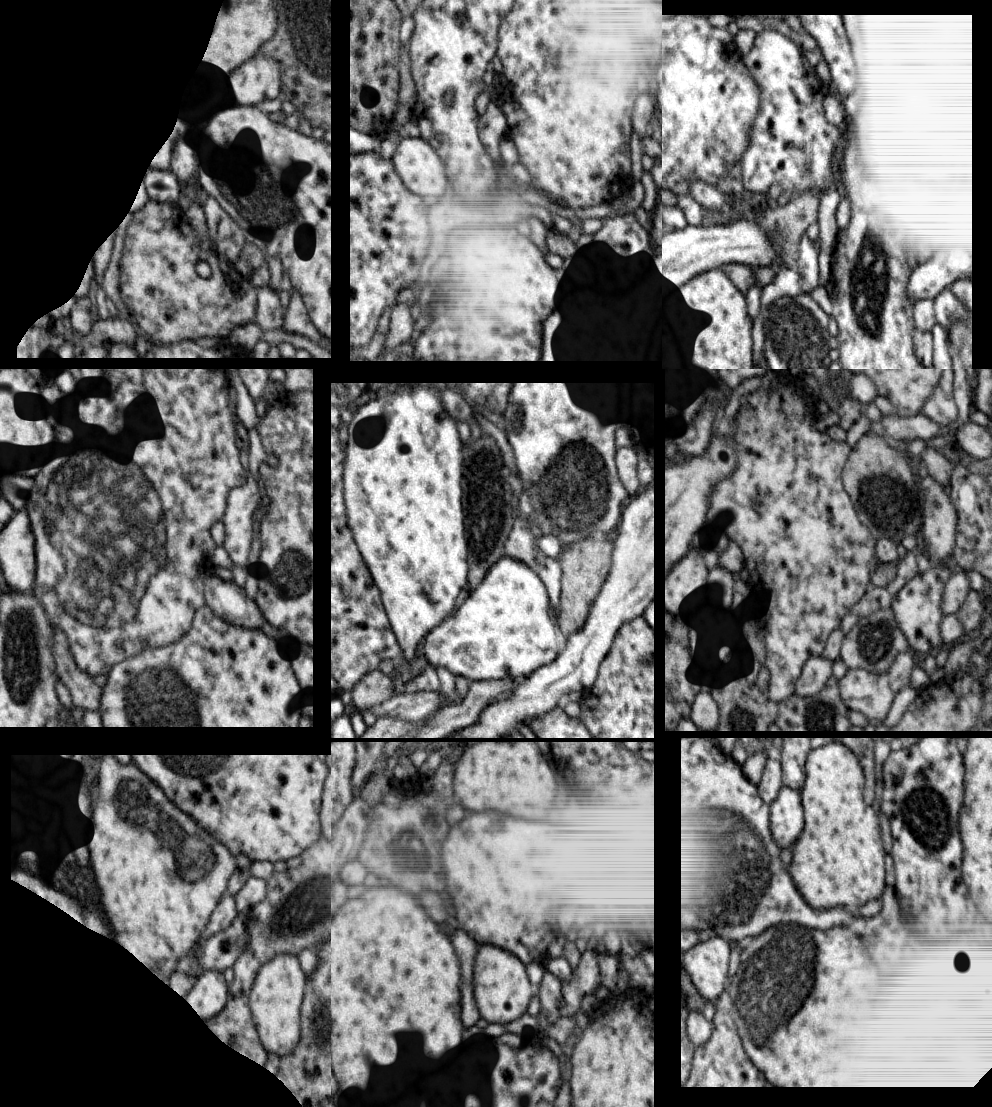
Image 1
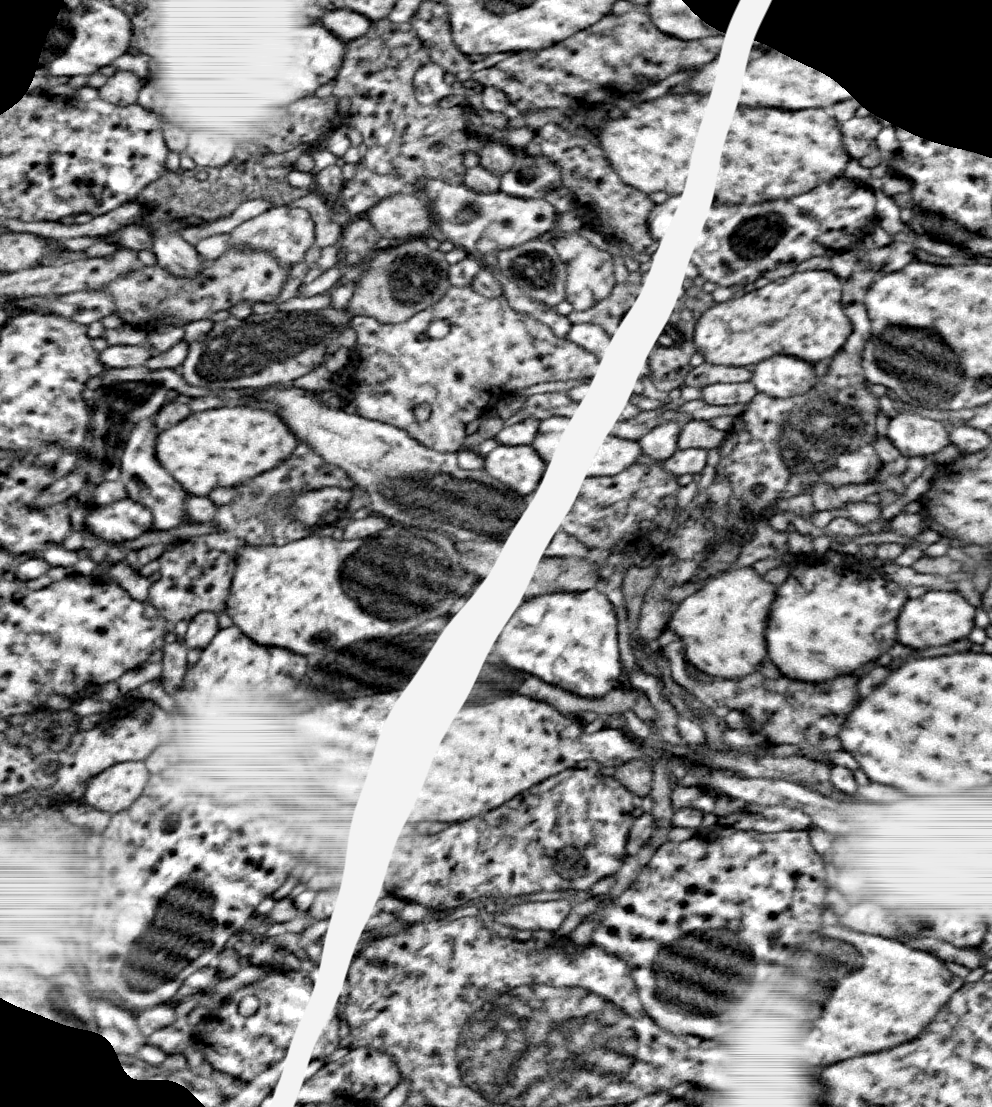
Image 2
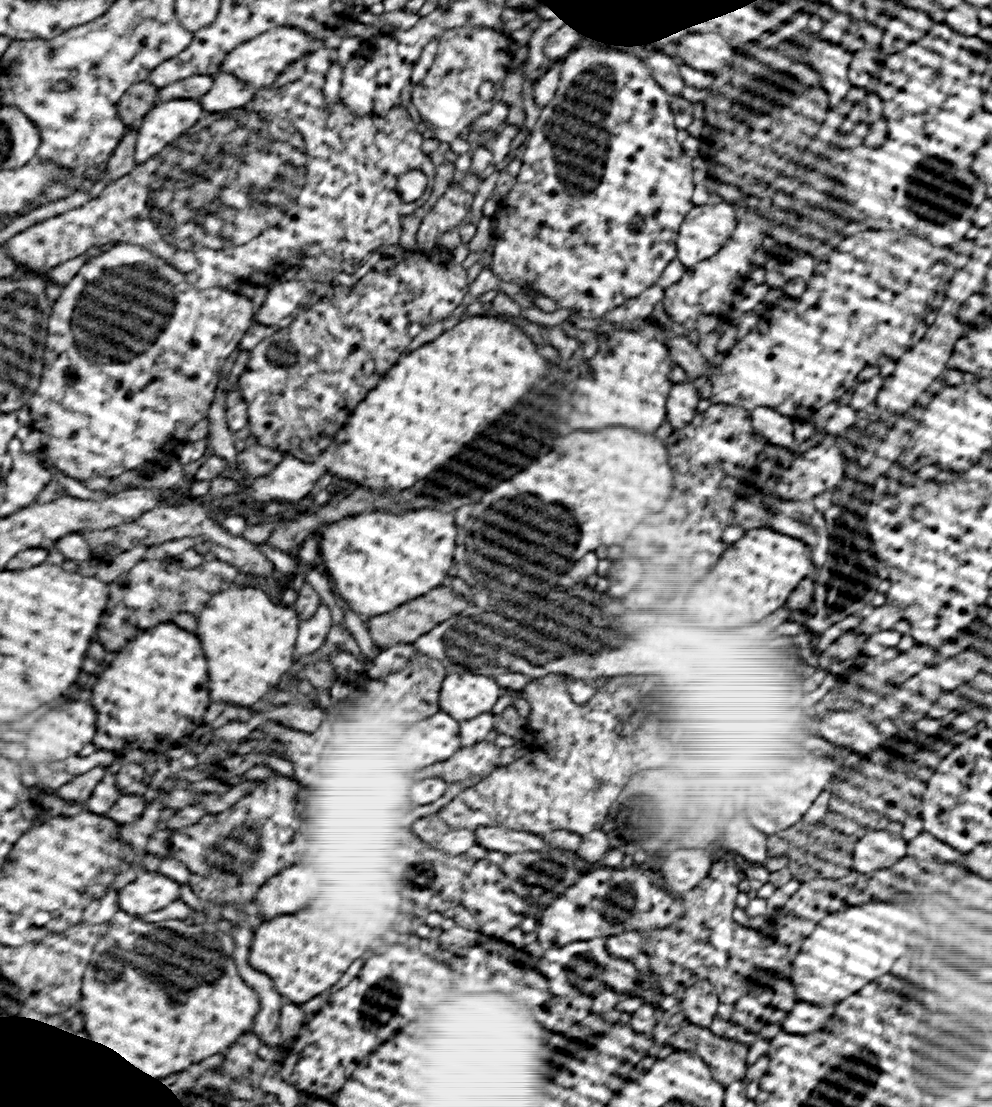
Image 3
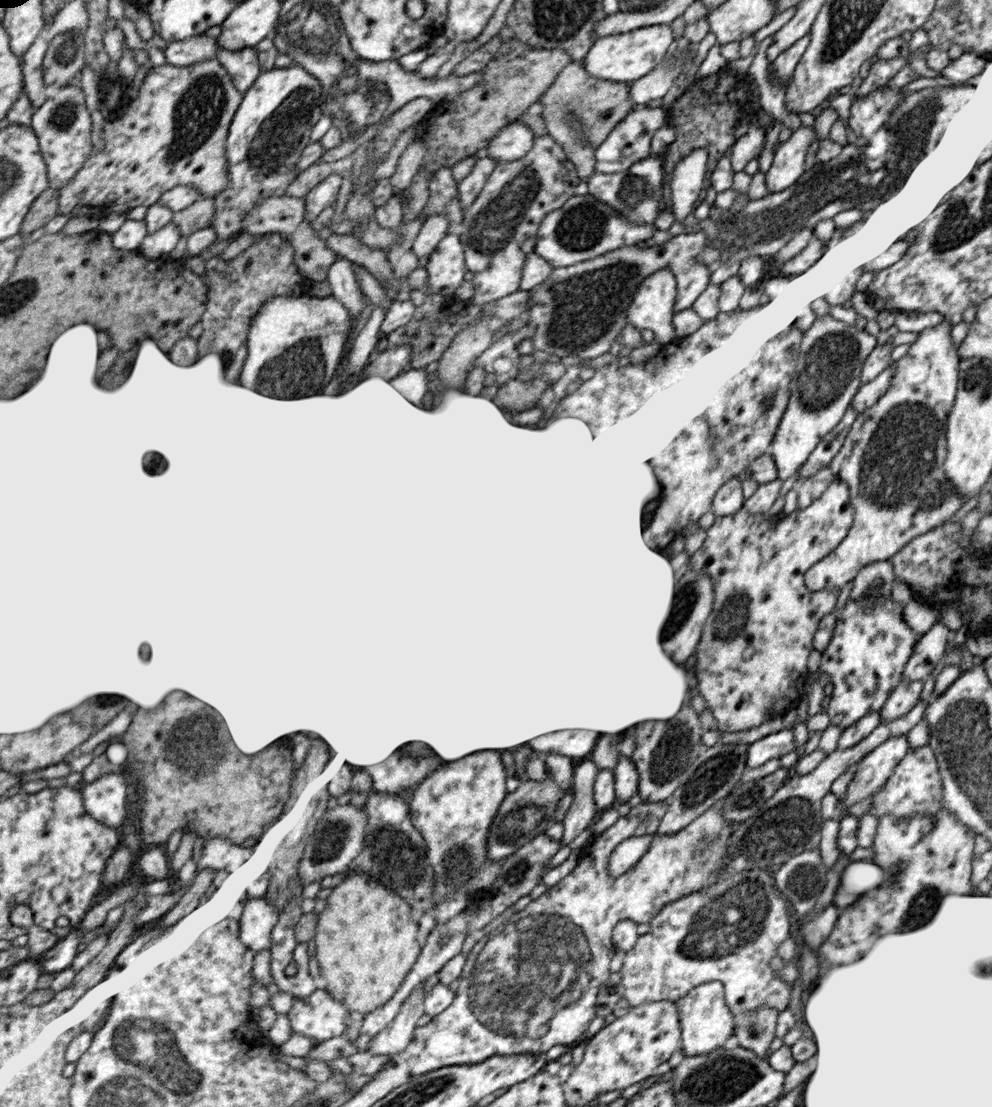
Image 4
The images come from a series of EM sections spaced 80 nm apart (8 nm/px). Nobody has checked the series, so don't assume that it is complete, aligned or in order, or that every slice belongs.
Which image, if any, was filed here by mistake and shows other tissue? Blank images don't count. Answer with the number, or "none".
4

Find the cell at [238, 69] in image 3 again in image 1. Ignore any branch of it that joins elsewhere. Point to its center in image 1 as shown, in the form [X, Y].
[20, 438]

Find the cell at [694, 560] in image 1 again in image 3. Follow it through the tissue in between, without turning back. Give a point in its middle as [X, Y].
[464, 696]

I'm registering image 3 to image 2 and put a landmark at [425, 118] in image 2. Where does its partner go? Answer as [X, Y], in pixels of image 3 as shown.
[691, 968]

